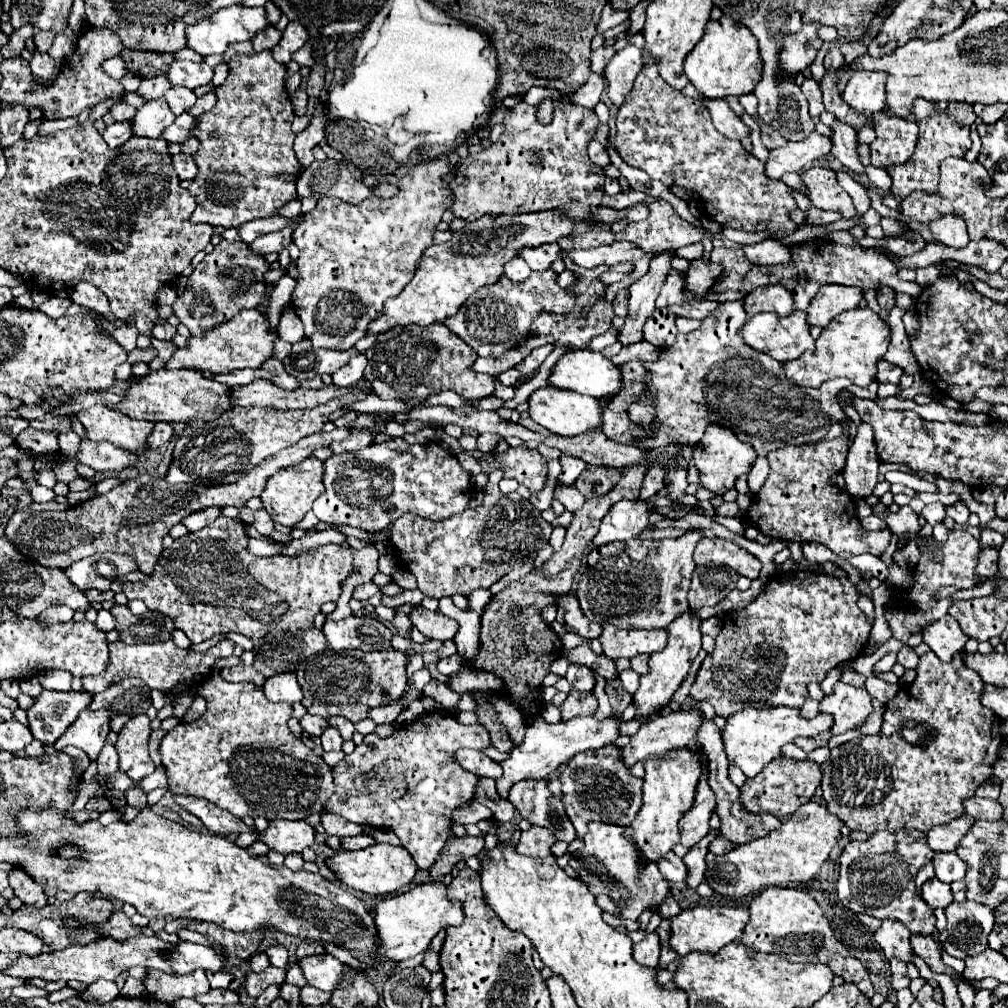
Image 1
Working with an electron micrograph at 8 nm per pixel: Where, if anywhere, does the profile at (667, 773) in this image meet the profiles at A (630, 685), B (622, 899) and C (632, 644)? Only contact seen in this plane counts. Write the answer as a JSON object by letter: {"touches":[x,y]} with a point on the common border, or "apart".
{"A":"apart","B":{"touches":[637,850]},"C":"apart"}

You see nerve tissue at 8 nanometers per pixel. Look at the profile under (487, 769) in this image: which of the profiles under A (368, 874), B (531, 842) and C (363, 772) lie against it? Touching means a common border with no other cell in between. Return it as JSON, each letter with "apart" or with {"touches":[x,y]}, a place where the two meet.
{"A":"apart","B":"apart","C":{"touches":[459,762]}}

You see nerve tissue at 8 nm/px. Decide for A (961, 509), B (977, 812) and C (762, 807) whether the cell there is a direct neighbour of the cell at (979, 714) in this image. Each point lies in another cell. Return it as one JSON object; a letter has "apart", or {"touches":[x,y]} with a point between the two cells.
{"A":"apart","B":{"touches":[964,801]},"C":{"touches":[821,774]}}

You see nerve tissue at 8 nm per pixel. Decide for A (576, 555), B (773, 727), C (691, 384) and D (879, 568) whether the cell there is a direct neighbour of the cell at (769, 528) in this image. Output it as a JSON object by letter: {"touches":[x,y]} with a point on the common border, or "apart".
{"A":"apart","B":"apart","C":{"touches":[785,446]},"D":{"touches":[864,553]}}

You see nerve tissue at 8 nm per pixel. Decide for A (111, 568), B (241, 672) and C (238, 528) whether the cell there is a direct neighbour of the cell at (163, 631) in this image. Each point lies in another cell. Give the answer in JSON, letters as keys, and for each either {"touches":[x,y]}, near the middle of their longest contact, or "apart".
{"A":"apart","B":"apart","C":{"touches":[166,616]}}

